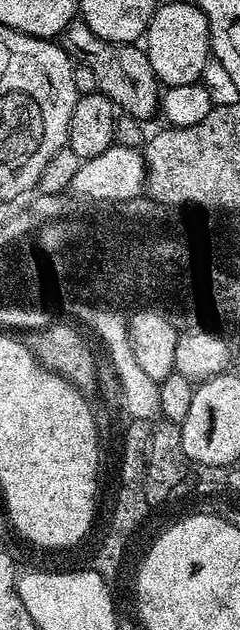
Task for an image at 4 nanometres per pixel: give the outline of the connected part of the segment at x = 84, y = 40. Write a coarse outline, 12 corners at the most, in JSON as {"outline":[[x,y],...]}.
{"outline":[[83,20],[67,54],[132,118],[158,110],[158,79],[139,45],[102,40]]}

